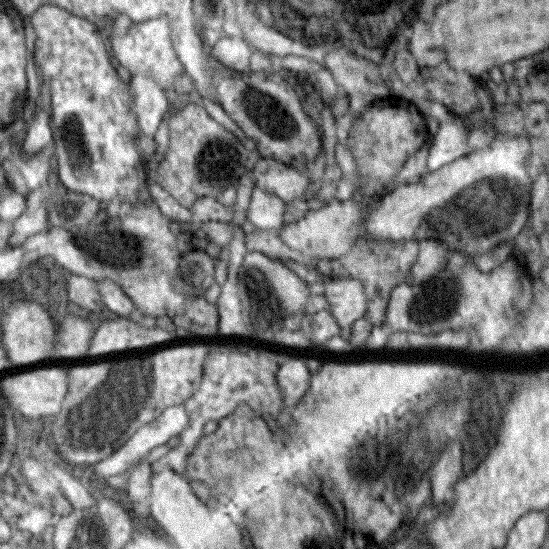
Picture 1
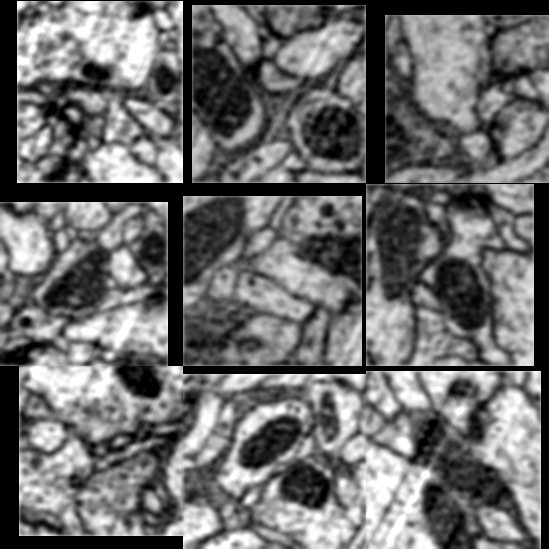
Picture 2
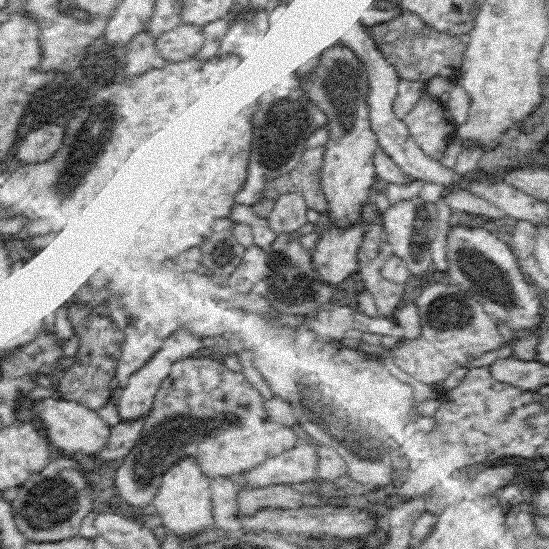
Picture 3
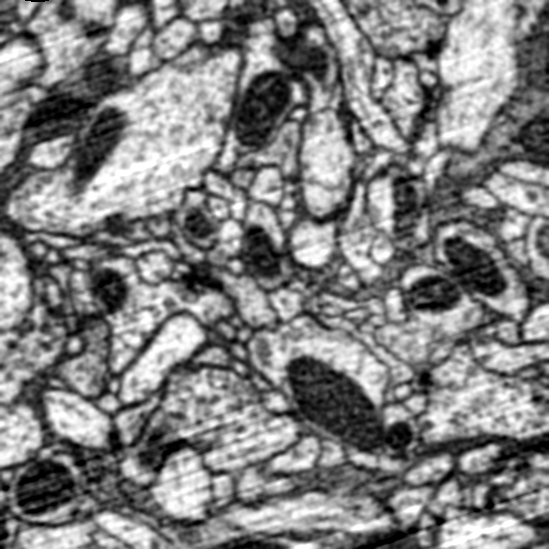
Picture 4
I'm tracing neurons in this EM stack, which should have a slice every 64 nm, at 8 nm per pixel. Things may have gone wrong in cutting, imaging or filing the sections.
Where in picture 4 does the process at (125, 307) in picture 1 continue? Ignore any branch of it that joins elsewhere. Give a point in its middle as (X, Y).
(273, 401)

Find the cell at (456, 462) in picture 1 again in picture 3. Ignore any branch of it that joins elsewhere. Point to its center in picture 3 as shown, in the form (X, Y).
(38, 145)

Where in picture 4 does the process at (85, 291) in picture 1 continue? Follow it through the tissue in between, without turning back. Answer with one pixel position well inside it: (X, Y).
(331, 456)

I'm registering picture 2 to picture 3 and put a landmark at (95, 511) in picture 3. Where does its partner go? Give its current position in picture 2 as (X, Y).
(284, 141)

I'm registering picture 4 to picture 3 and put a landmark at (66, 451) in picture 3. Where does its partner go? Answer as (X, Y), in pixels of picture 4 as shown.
(59, 439)

